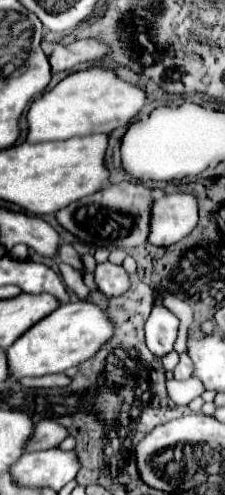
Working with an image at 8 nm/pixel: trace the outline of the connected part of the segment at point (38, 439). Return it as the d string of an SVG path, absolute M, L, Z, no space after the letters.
M41 420L35 424L35 434L31 434L31 440L27 440L27 452L53 448L63 438L67 438L67 430L63 426L49 420Z

